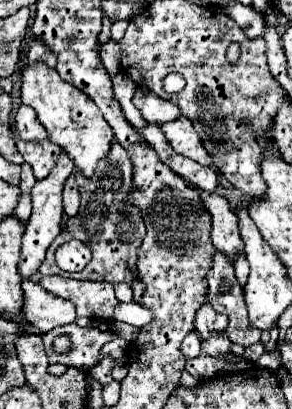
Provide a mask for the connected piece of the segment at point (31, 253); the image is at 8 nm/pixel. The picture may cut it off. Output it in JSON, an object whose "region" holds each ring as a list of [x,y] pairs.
{"region":[[[62,151],[58,161],[56,161],[56,165],[54,165],[54,169],[50,171],[50,175],[46,179],[36,181],[36,185],[32,187],[32,217],[28,219],[26,233],[22,237],[22,255],[20,255],[20,275],[26,277],[26,279],[32,277],[32,273],[36,273],[36,269],[44,261],[46,249],[50,247],[54,237],[60,233],[60,223],[62,223],[62,187],[64,187],[66,179],[72,175],[72,171],[74,171],[74,163]]]}

